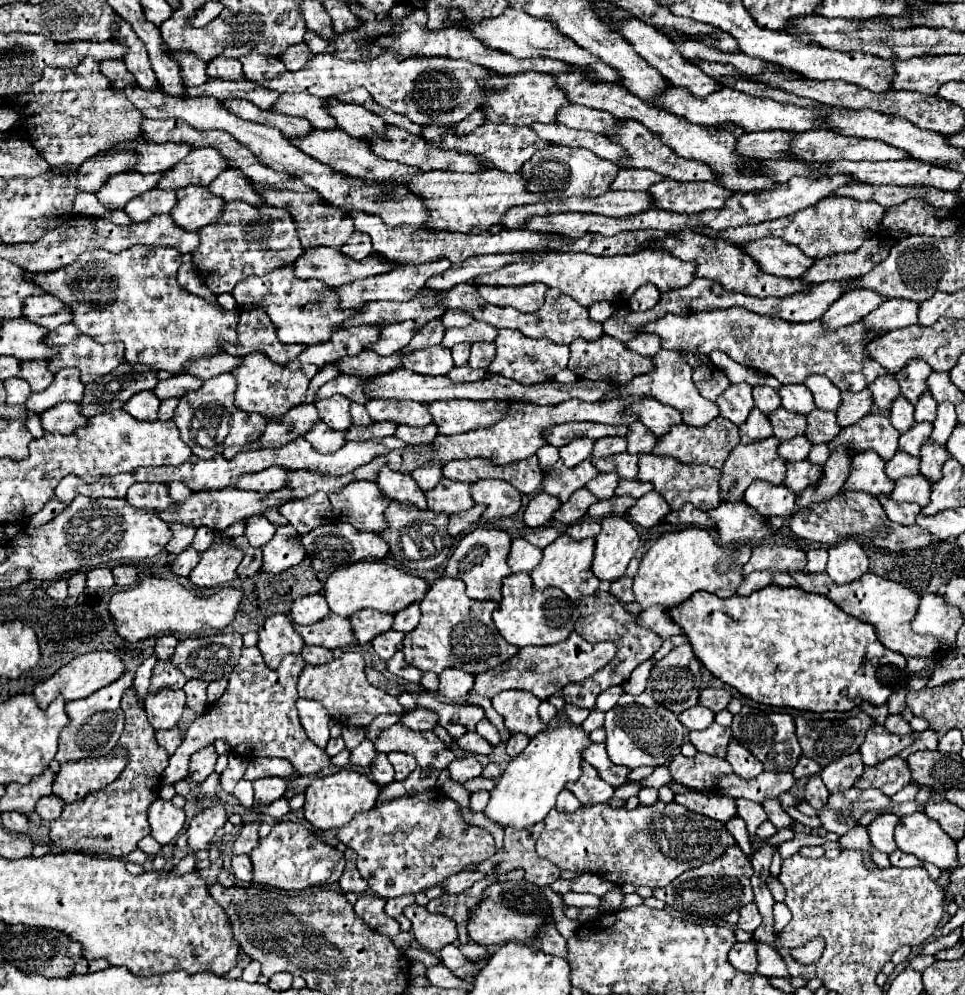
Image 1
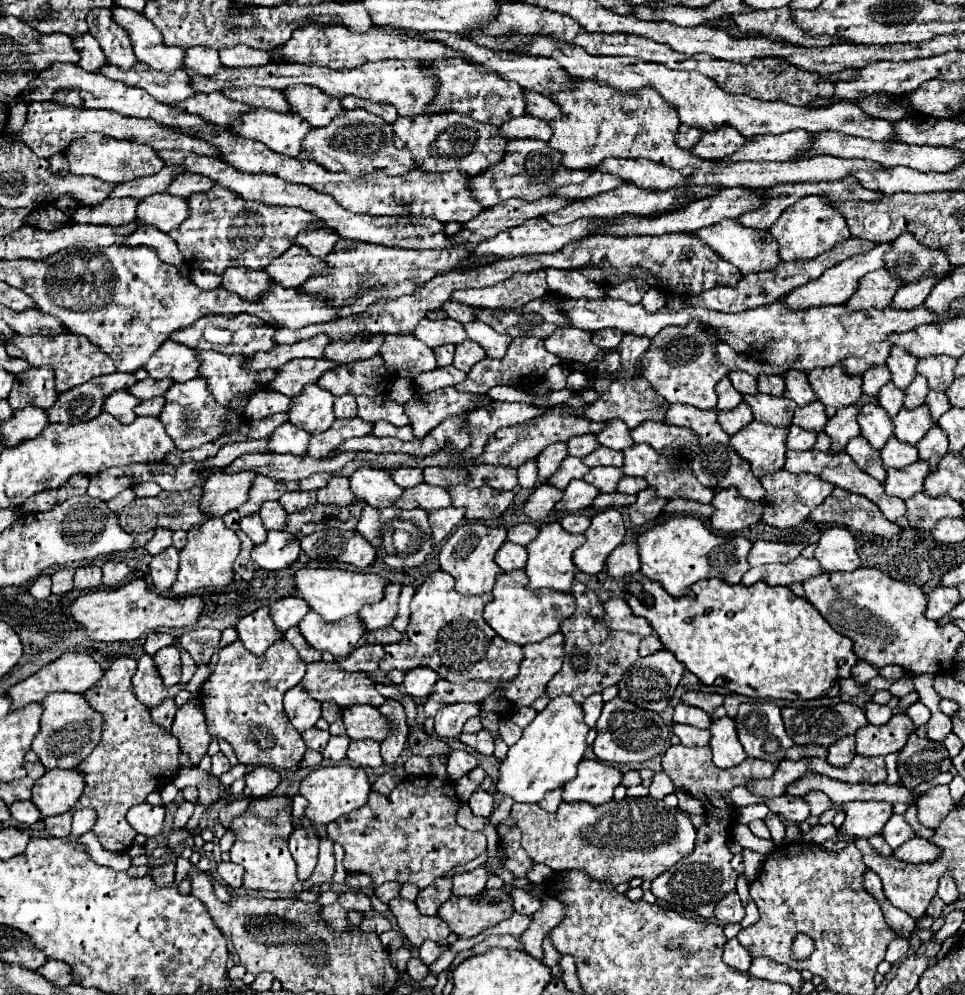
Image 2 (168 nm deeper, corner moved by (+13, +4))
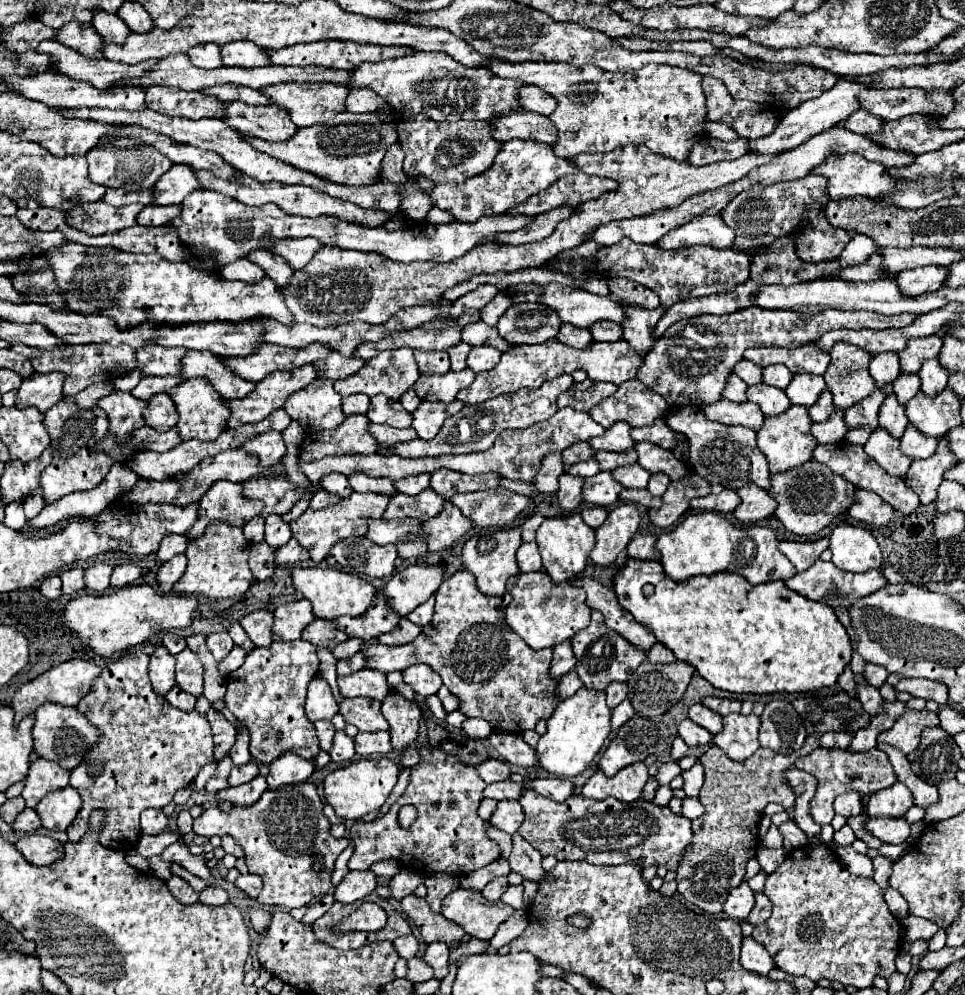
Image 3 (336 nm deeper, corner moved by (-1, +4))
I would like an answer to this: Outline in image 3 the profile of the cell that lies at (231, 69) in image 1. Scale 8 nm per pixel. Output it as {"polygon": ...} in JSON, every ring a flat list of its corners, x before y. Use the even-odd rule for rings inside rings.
{"polygon":[[206,43,206,45,192,47,186,55,190,57,190,63,194,63,196,67,202,67,202,69,216,69,216,67,222,67,220,47,214,45,214,43]]}

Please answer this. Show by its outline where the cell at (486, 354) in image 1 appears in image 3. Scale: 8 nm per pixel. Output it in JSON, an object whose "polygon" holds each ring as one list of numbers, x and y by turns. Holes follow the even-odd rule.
{"polygon":[[472,347,468,353,468,367,474,373,482,373,482,371,490,371,498,361,500,361,500,351,494,347]]}

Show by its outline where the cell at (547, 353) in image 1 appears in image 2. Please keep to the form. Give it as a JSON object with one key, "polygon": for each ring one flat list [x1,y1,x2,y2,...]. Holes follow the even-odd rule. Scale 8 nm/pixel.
{"polygon":[[472,321,472,323,466,323,464,325,468,337,476,343,480,343,486,351,488,357,492,359,502,359,506,355,506,349,508,345,512,343,512,337,510,335,500,335,498,331,494,331,492,327,480,323,480,321]]}

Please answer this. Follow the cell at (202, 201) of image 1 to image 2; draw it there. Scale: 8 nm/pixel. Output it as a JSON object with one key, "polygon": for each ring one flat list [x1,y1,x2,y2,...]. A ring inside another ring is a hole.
{"polygon":[[156,193,142,199,138,205,138,221,142,225,152,225,164,233,170,233,184,219,188,219,190,207,188,199,180,199,168,193]]}

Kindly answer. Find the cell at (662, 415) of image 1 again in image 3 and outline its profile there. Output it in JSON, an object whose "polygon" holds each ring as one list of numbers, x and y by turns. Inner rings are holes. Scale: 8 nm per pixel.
{"polygon":[[638,379,626,381,614,395,590,409,590,417,602,427,610,427,616,421,626,421,630,427,646,427,668,411,666,401,648,391]]}

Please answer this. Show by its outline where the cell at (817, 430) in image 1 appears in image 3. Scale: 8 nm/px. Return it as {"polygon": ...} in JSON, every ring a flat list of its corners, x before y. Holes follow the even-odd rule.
{"polygon":[[828,389,822,391,822,395,818,397,818,401,808,409,810,411,810,417,814,423,822,423,830,417,830,413,834,411,834,405,832,405,832,395]]}

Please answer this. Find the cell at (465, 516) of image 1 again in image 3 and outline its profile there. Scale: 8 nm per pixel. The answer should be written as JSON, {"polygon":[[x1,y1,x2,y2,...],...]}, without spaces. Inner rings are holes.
{"polygon":[[446,501,446,507,436,517,422,523,428,551,442,551,452,547,470,529,472,529,472,523,450,501]]}

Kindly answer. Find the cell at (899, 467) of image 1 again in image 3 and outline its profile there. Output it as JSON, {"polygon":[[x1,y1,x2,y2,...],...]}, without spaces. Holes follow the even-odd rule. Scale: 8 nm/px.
{"polygon":[[912,423,906,427,906,433,900,439,902,453,912,459,926,459,926,457,934,455,936,445,938,445,938,439,922,435]]}

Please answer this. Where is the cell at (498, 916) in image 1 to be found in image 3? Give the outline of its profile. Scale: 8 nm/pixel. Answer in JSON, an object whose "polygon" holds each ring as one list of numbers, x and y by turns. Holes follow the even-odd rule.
{"polygon":[[458,887,448,899,442,901,442,915,448,921,460,925,470,937,492,939,496,929,514,913,510,905,502,901,488,903,478,891]]}

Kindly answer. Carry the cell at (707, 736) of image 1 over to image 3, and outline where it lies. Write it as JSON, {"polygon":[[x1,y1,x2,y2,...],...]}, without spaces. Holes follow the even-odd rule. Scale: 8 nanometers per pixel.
{"polygon":[[684,719,680,725,678,725,678,735,684,739,684,743,688,747,698,747,698,745,708,745,712,741,712,735,696,725,692,719]]}

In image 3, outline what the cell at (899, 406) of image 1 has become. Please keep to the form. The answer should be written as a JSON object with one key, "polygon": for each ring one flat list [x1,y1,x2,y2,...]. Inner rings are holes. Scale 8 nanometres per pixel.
{"polygon":[[902,373,902,375,892,383,892,389,894,389,898,401,904,405,904,403,908,403,908,401,920,391,920,379,918,379,918,375]]}

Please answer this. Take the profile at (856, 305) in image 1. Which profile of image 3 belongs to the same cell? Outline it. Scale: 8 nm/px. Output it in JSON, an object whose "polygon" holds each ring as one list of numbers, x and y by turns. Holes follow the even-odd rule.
{"polygon":[[928,265,900,271,896,281,898,287,908,295,922,295,922,293,934,293,946,283,948,271,942,266]]}

